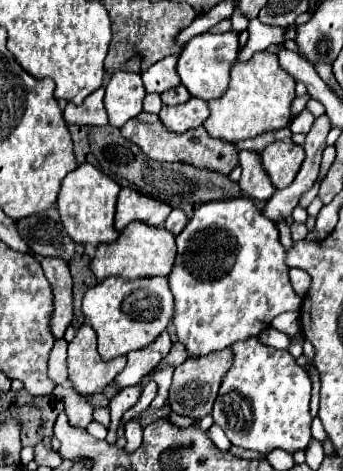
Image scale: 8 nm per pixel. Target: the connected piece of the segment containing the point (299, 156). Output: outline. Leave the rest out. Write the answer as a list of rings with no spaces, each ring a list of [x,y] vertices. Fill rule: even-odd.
[[[275,141],[261,151],[261,163],[277,189],[291,185],[305,161],[305,151],[293,141]]]

